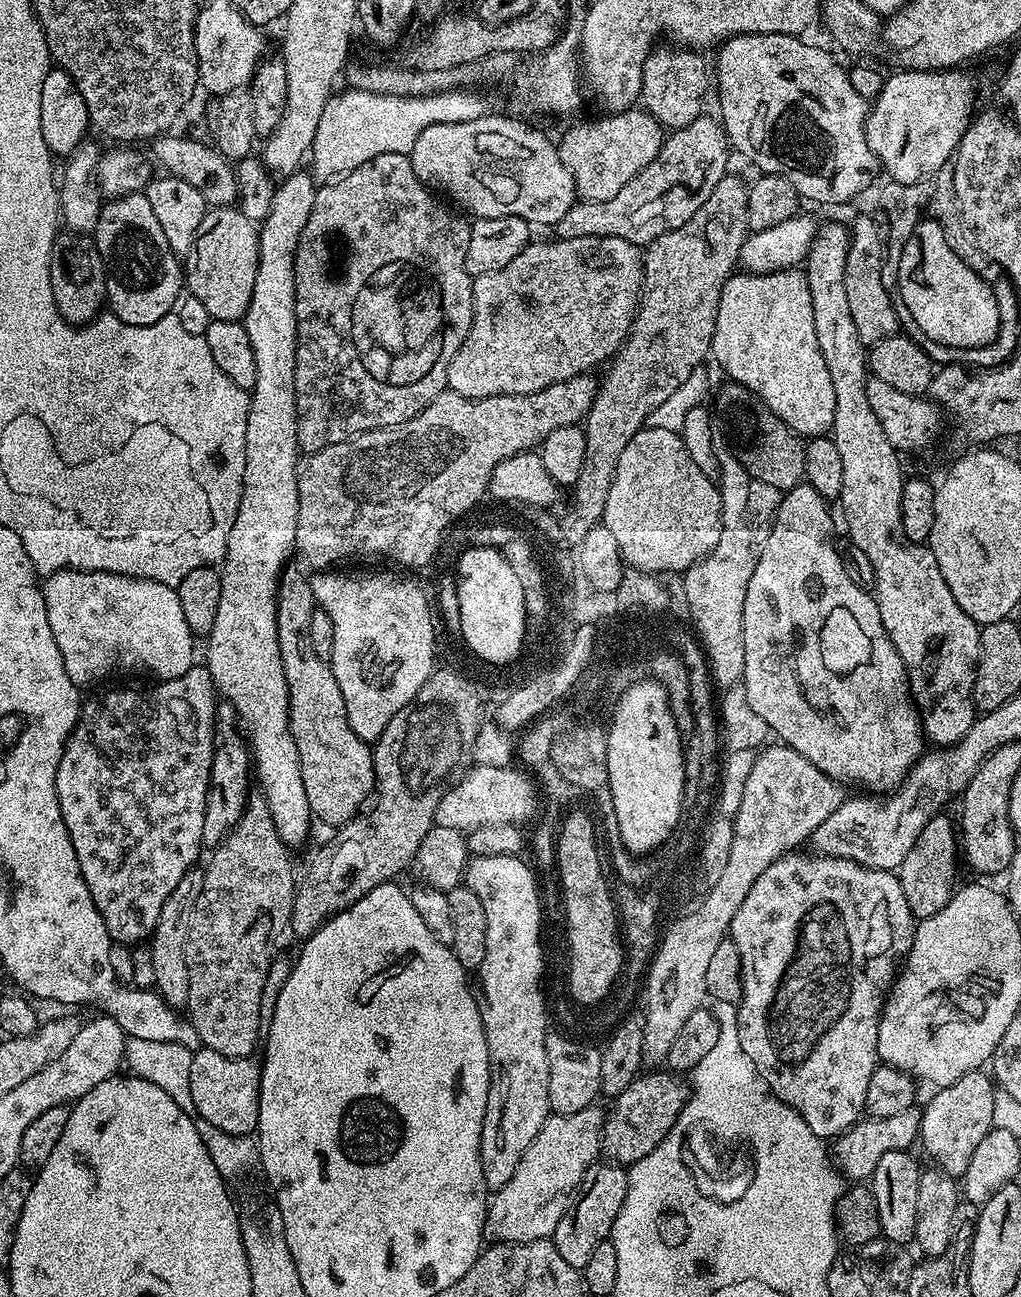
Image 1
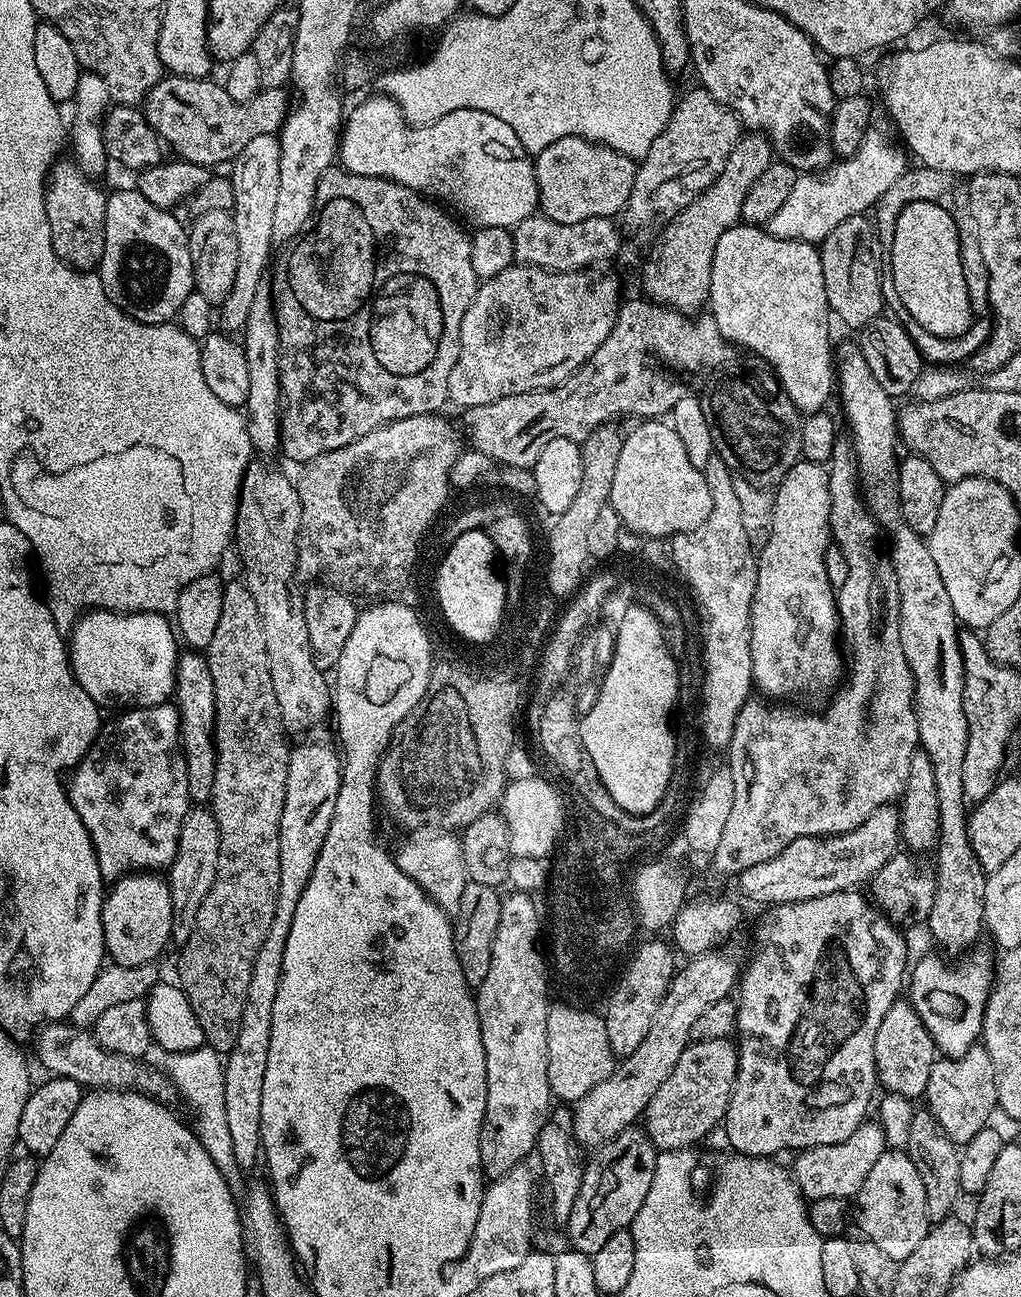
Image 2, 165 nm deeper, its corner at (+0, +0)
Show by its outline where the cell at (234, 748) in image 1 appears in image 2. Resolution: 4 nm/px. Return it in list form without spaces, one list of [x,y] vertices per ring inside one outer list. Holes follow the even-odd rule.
[[[188,650],[176,661],[174,703],[180,711],[180,746],[186,758],[190,794],[197,805],[204,806],[212,798],[216,769],[216,691],[214,678],[210,678],[207,655]]]

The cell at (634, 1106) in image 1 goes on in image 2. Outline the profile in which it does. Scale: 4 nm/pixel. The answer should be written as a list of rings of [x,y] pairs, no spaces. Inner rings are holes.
[[[727,1037],[689,1043],[670,1070],[666,1082],[658,1086],[642,1117],[643,1131],[660,1152],[691,1149],[703,1136],[719,1129],[730,1106],[737,1074],[737,1045]]]

